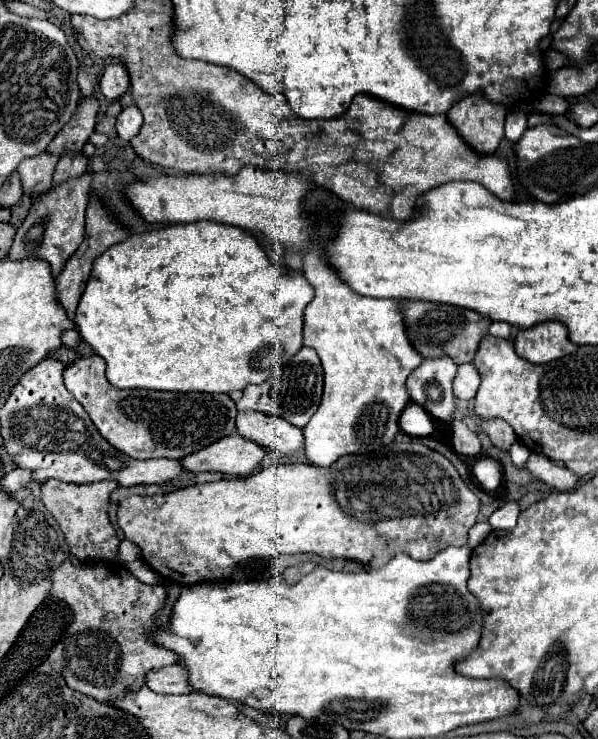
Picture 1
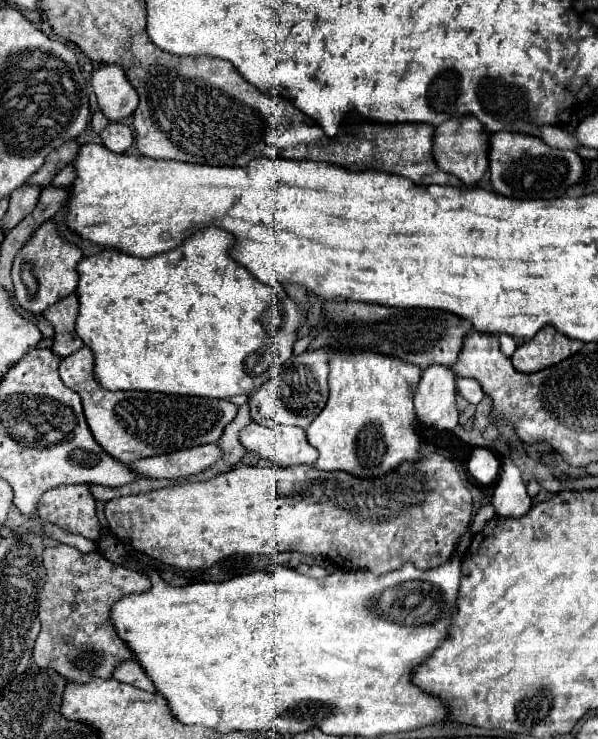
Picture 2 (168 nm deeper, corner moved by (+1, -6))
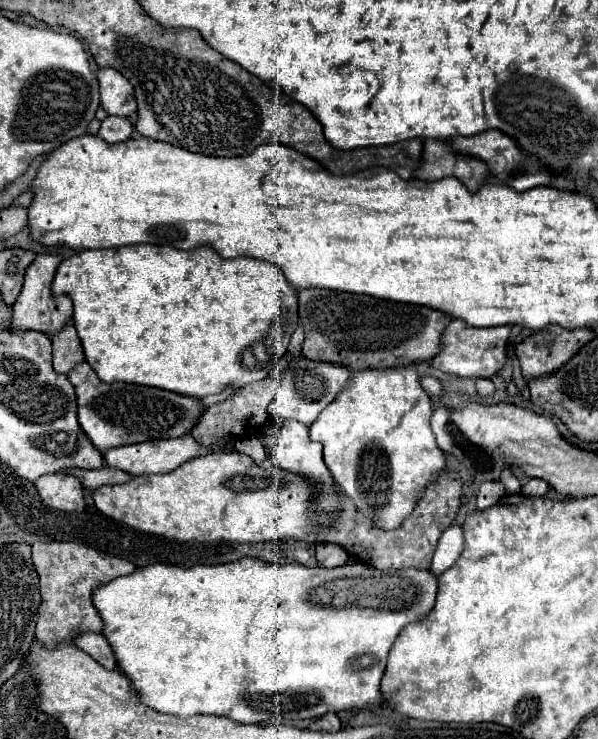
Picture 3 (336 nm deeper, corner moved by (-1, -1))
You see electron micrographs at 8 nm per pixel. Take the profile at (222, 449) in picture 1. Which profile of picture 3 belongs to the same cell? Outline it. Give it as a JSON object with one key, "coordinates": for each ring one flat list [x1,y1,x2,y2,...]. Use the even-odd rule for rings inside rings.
{"coordinates":[[176,437,172,441,142,441,138,445,120,445,102,453,108,467,124,473,168,473,184,461,202,453,202,447,192,437]]}

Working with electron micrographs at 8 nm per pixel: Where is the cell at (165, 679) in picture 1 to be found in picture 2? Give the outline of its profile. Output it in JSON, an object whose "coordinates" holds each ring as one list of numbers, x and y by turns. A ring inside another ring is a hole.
{"coordinates":[[122,662,116,670,114,670,114,678,118,682,126,682,126,684,132,684,140,690,146,690,146,692,152,692,156,694,158,690,154,688,154,684,150,682,150,678,146,676,146,672,142,672,142,666,138,662]]}

